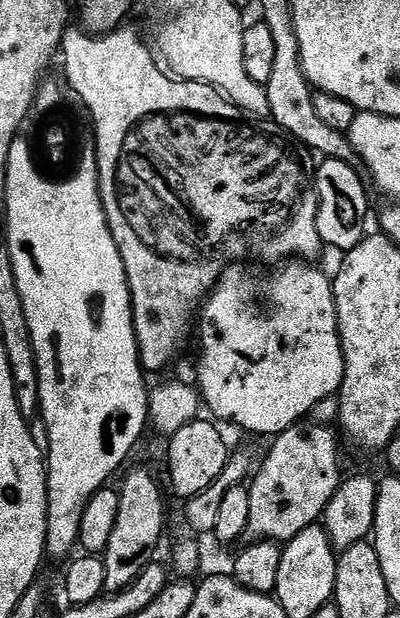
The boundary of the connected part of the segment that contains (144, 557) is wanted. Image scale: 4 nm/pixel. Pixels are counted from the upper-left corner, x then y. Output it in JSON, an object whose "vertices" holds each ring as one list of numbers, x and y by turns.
{"vertices":[[134,469,118,489,120,511,116,511,116,527,108,538,108,547,101,554,104,563,106,593,119,593,128,583,155,560,154,552,162,541,162,528,166,525,166,505,162,502,162,489,146,469]]}

